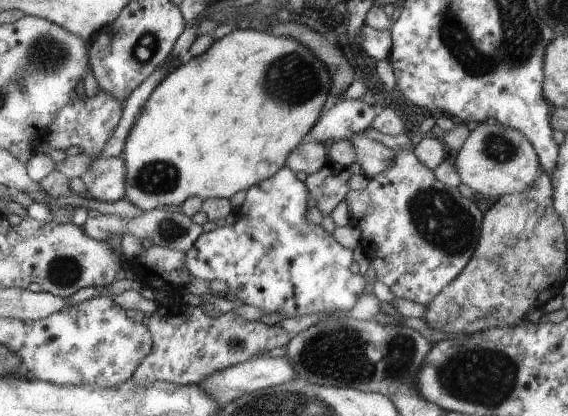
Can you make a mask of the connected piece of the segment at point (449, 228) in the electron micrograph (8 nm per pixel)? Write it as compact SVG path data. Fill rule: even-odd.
M422 134L411 137L410 145L412 145L412 147L394 151L394 163L392 163L388 169L370 178L368 187L366 187L364 191L349 193L345 199L348 201L348 209L350 209L351 213L350 224L360 229L362 251L364 251L364 255L368 257L370 263L376 270L375 281L382 282L386 285L396 298L403 298L404 300L418 303L421 308L423 308L432 303L451 282L455 282L455 279L459 278L459 275L463 272L464 267L467 267L468 263L474 258L476 247L479 246L478 237L480 237L480 223L483 222L482 211L476 209L476 205L474 205L470 199L463 197L458 189L452 189L452 187L441 183L436 179L435 171L428 168L427 165L422 163L419 157L415 155L414 146L420 139L422 139Z

